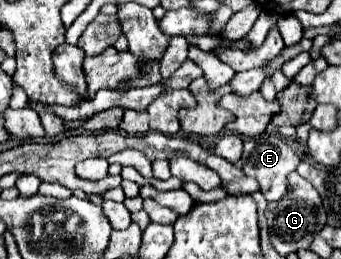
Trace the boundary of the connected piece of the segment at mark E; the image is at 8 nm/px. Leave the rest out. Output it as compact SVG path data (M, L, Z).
M276 133L244 139L242 171L258 181L266 201L278 201L286 193L286 175L296 171L298 163L298 155Z

